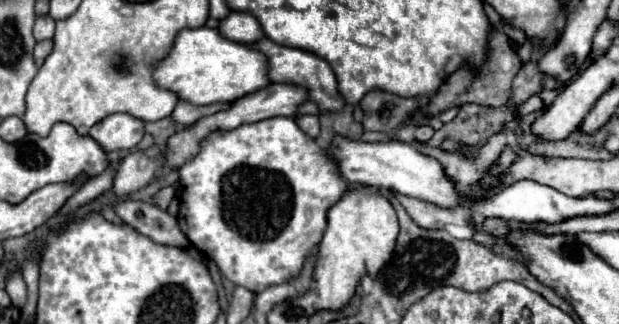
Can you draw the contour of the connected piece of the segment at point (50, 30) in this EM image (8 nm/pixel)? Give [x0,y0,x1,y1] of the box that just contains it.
[34,16,54,42]

